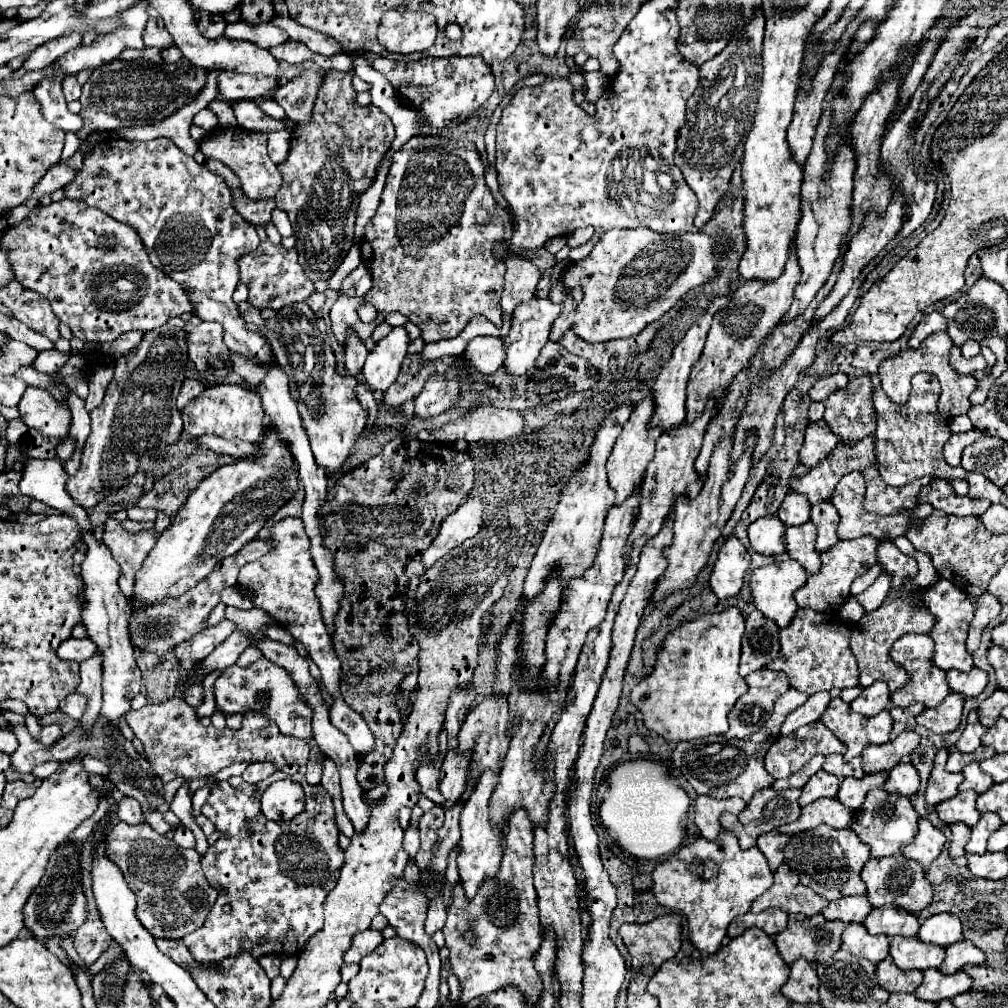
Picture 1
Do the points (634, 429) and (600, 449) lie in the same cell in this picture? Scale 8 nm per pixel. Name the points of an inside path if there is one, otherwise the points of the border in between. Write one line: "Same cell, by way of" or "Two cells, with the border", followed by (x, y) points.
Two cells, with the border (615, 504), (616, 492), (608, 481), (607, 460), (616, 439), (618, 439), (624, 425), (628, 422), (635, 404)

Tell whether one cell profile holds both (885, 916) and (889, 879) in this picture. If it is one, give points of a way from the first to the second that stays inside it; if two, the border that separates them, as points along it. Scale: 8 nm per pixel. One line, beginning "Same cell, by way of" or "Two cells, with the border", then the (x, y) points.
Two cells, with the border (873, 908), (880, 908), (885, 906), (900, 907), (900, 909), (905, 909), (906, 911), (908, 911), (908, 913), (918, 915)

